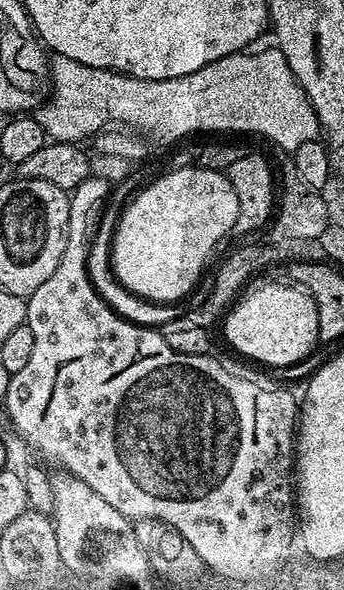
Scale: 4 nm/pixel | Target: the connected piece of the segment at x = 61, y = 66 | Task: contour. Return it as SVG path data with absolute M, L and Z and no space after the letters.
M271 48L261 50L258 54L253 53L223 56L199 68L199 72L171 80L133 78L130 74L119 74L116 70L91 68L87 64L79 64L79 60L58 54L49 63L51 89L45 101L37 107L35 117L45 129L46 139L55 142L80 143L81 138L92 139L114 124L128 128L146 139L154 138L157 142L180 143L184 134L197 134L200 130L246 130L249 134L262 134L275 145L282 146L285 152L292 152L299 148L299 144L314 141L319 134L316 113L288 67L283 52L278 48Z

